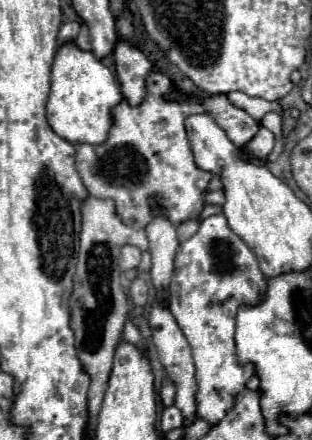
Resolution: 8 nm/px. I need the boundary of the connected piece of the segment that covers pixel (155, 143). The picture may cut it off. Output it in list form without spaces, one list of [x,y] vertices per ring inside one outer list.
[[[152,71],[146,81],[148,93],[140,107],[130,107],[126,101],[114,107],[114,125],[102,145],[78,145],[76,167],[82,183],[92,197],[112,199],[118,215],[132,227],[146,227],[152,219],[152,199],[160,195],[160,205],[172,223],[198,217],[204,205],[204,189],[212,179],[212,173],[194,165],[194,155],[188,147],[184,119],[192,113],[210,113],[214,121],[226,131],[228,139],[236,147],[244,147],[260,129],[246,111],[234,107],[226,95],[212,95],[206,101],[184,95],[182,101],[170,101],[164,95],[172,91],[170,77],[162,71]]]

